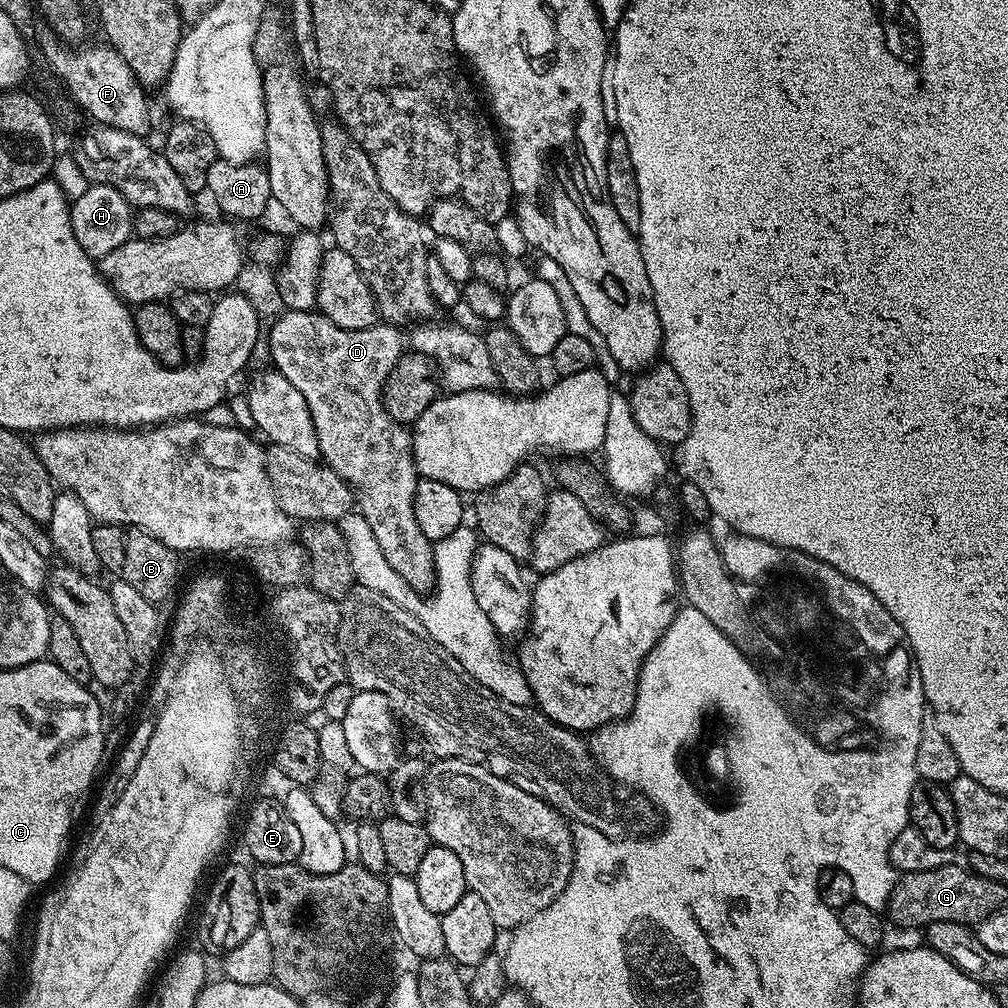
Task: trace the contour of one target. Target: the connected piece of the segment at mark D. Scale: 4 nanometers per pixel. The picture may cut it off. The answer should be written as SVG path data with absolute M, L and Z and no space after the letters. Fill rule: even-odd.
M288 310L283 314L285 316L278 317L273 322L272 329L269 332L267 329L266 332L268 352L272 355L273 362L276 363L273 364L275 371L284 375L297 390L302 390L302 398L306 398L306 406L310 410L310 418L314 418L314 430L318 436L318 446L320 447L320 456L322 457L323 463L327 467L333 468L354 490L354 500L358 505L358 511L361 516L366 518L366 522L370 522L370 530L374 530L374 538L378 542L378 546L382 546L382 554L386 554L386 562L390 562L390 567L407 582L408 587L412 589L413 593L427 593L436 583L436 563L432 557L433 541L428 540L426 534L422 534L422 530L418 527L418 518L414 518L414 490L416 489L418 473L416 471L416 463L412 457L412 434L405 425L390 419L387 410L384 409L382 399L384 383L388 381L388 375L394 370L394 366L400 361L401 355L406 348L405 341L404 344L400 341L401 329L395 324L377 322L362 330L346 330L342 326L334 326L316 310L311 312L294 312Z

